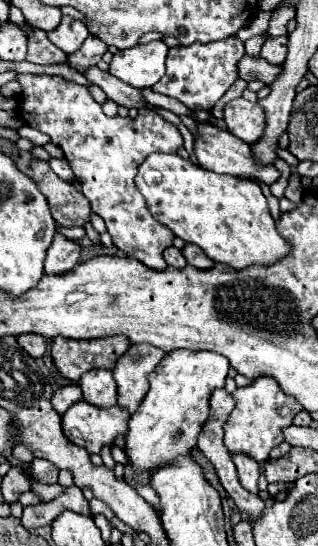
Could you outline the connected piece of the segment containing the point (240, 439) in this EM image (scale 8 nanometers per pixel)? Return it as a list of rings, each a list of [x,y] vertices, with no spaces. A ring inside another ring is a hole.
[[[258,376],[250,386],[236,388],[232,396],[236,406],[224,426],[224,446],[230,450],[230,454],[248,452],[248,456],[252,456],[256,462],[266,462],[270,450],[284,440],[282,430],[292,424],[292,418],[302,410],[302,404],[296,398],[284,394],[276,380],[268,376]]]

